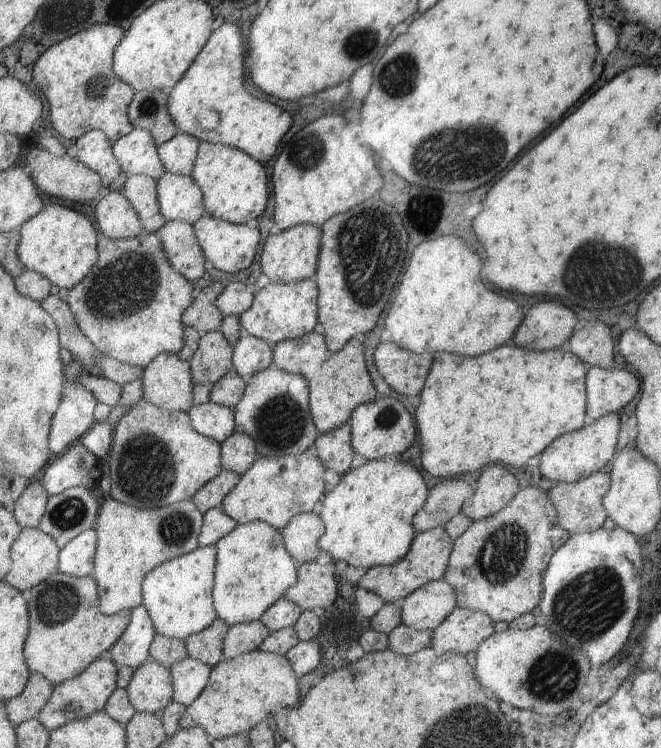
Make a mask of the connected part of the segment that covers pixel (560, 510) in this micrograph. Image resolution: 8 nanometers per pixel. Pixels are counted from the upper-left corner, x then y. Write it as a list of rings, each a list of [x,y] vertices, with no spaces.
[[[597,471],[574,483],[557,483],[556,486],[547,485],[546,493],[556,510],[558,523],[563,527],[563,530],[566,530],[570,535],[574,535],[601,527],[607,516],[602,505],[602,498],[609,490],[609,487],[609,473]]]

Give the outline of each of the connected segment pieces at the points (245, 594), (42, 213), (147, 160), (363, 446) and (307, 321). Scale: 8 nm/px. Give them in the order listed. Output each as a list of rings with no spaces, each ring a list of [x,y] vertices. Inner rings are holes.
[[[263,521],[235,525],[215,542],[212,603],[216,616],[228,626],[258,619],[283,591],[297,582],[294,560],[285,550],[280,531]]]
[[[45,201],[41,210],[20,224],[18,259],[27,271],[35,271],[49,279],[57,288],[73,288],[93,266],[98,254],[96,244],[100,237],[91,218],[77,210]]]
[[[131,129],[112,142],[112,153],[120,170],[128,175],[144,174],[157,180],[165,170],[157,156],[156,144],[149,132]]]
[[[378,396],[374,401],[357,405],[348,418],[350,422],[351,448],[366,460],[377,460],[387,454],[400,455],[415,438],[415,425],[412,411],[397,396]]]
[[[313,279],[286,283],[268,283],[253,293],[251,306],[239,316],[243,333],[256,336],[270,345],[301,336],[313,330],[316,319],[318,288]]]

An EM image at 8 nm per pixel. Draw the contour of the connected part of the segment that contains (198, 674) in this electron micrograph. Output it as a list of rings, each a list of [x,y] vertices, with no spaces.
[[[187,656],[168,668],[172,678],[172,701],[187,706],[204,689],[212,668]]]

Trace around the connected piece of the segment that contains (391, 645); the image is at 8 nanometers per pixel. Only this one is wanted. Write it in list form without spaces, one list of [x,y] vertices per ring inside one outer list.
[[[403,623],[397,625],[387,634],[388,648],[398,655],[410,655],[422,648],[429,647],[432,639],[432,631],[416,631]]]

